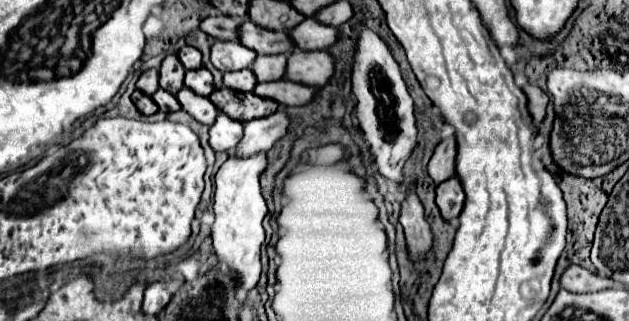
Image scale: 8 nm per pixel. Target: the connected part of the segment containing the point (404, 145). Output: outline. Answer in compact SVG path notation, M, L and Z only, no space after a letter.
M359 28L357 54L353 66L353 94L357 98L359 126L375 156L375 166L381 176L396 182L403 189L403 164L417 146L417 124L413 114L413 98L401 78L399 64L391 56L387 44L369 28Z

